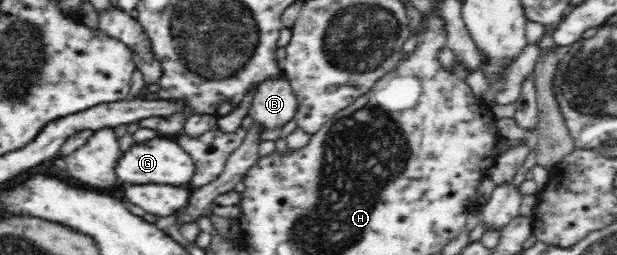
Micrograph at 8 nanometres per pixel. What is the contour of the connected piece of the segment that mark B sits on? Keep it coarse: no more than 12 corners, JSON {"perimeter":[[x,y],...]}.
{"perimeter":[[287,77],[256,86],[249,115],[265,130],[295,117],[296,95]]}

